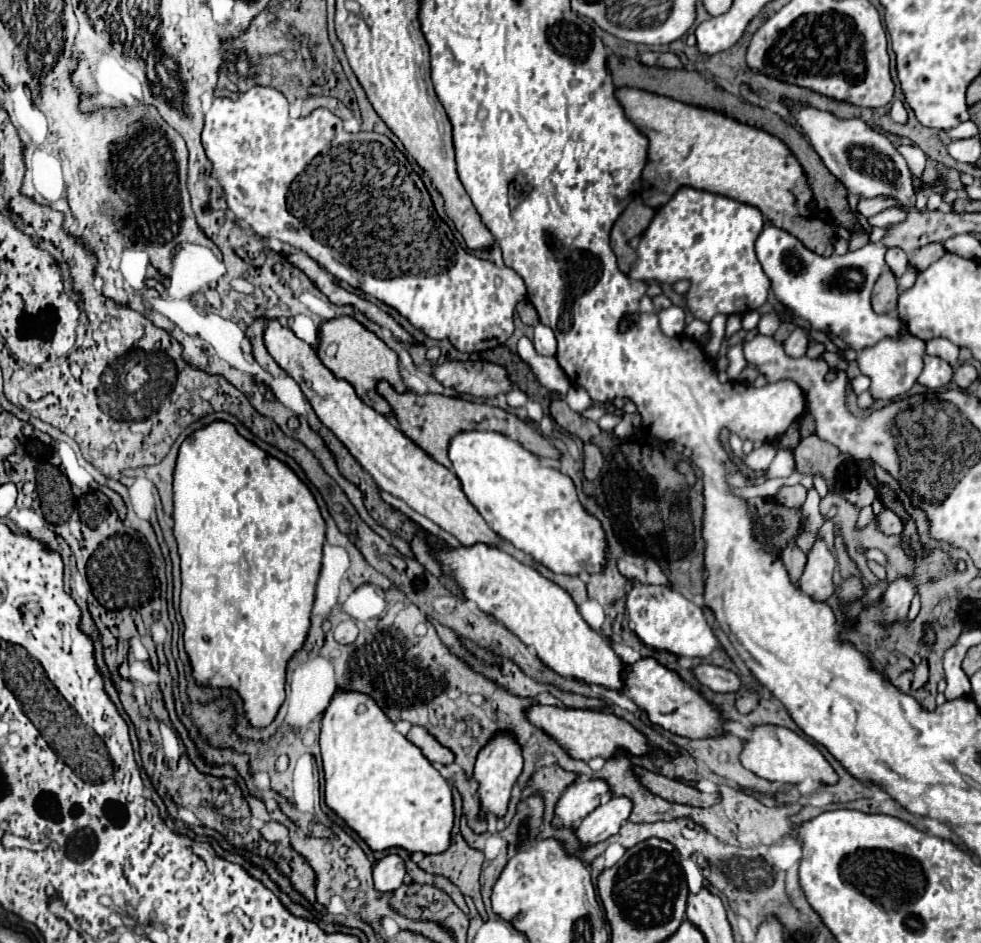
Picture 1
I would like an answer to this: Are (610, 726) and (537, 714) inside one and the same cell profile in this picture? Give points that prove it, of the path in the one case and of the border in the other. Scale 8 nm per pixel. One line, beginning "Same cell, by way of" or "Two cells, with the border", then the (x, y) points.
Same cell, by way of (543, 712)

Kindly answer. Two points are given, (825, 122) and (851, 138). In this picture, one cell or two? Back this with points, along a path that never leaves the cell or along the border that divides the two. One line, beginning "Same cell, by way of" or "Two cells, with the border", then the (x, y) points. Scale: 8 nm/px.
Same cell, by way of (836, 134)

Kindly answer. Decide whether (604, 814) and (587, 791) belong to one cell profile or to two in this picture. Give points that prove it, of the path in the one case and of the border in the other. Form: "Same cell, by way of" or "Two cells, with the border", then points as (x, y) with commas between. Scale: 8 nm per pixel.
Two cells, with the border (573, 829), (574, 826), (579, 826), (579, 823), (581, 823), (581, 821), (589, 813), (591, 813), (593, 809), (596, 809), (602, 802)

